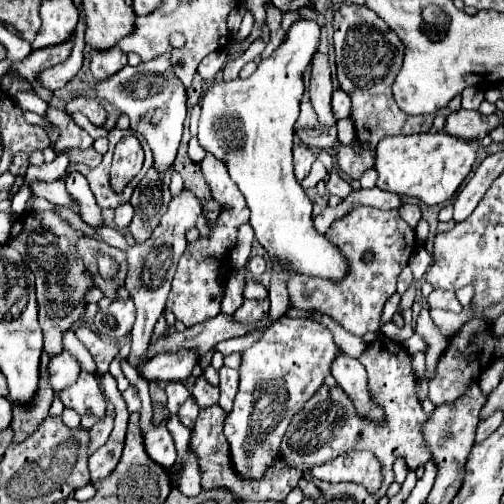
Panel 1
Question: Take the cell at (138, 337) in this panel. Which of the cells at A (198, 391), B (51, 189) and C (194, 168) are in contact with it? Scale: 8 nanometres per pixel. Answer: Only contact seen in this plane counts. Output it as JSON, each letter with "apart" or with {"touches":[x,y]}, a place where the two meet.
{"A":"apart","B":{"touches":[65,206]},"C":{"touches":[194,195]}}

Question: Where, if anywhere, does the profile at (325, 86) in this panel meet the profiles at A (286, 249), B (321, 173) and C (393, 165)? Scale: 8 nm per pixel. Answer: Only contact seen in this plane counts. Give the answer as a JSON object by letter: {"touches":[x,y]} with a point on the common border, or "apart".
{"A":{"touches":[313,58]},"B":"apart","C":"apart"}

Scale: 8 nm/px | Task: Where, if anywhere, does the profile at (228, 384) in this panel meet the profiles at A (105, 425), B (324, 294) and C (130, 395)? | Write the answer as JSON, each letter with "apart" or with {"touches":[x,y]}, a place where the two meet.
{"A":"apart","B":"apart","C":"apart"}

